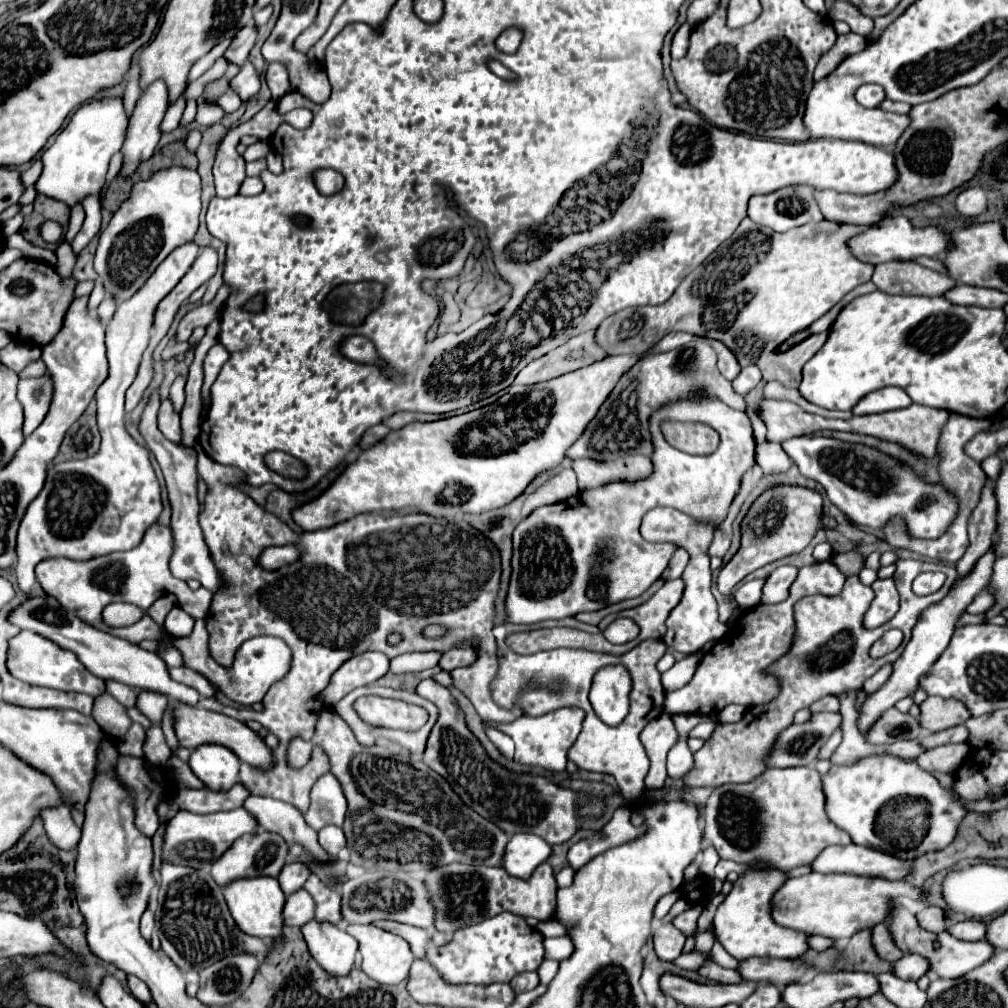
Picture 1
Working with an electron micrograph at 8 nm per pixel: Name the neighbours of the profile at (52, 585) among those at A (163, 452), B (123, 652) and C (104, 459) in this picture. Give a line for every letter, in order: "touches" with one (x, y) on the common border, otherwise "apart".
A: touches (172, 556)
B: touches (87, 621)
C: touches (99, 555)

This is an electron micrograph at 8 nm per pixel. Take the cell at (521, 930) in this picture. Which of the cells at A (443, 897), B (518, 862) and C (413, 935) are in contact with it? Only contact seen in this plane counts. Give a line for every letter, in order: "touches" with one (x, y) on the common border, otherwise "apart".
A: touches (491, 917)
B: apart
C: touches (426, 950)

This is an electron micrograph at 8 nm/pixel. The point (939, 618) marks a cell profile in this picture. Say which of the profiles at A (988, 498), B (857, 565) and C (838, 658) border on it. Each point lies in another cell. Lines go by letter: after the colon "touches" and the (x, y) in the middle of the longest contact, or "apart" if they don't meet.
A: touches (974, 565)
B: apart
C: touches (920, 617)

